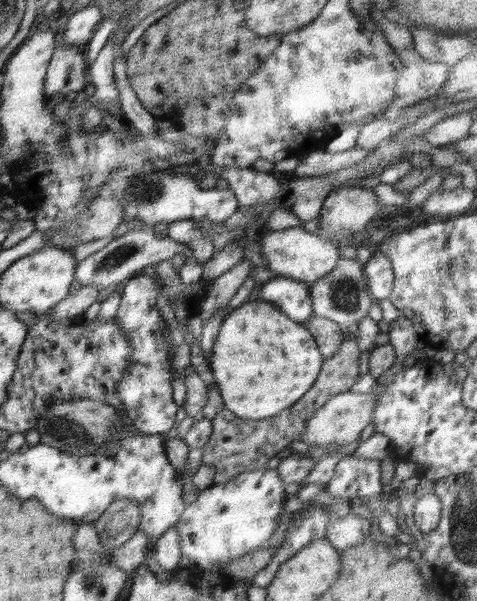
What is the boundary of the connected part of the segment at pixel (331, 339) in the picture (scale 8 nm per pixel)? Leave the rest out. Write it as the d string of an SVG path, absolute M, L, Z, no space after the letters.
M313 315L302 323L312 333L319 351L325 358L334 356L340 345L346 340L348 334L338 322L328 318Z

